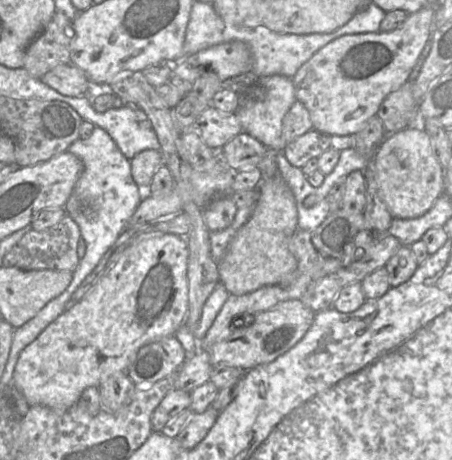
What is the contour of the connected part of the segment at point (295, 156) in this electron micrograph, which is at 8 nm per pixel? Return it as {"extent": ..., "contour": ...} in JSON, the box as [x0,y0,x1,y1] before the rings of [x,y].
{"extent":[283,129,331,168],"contour":[[[312,129],[287,143],[283,153],[291,165],[301,168],[311,158],[318,158],[330,148],[331,137]]]}

